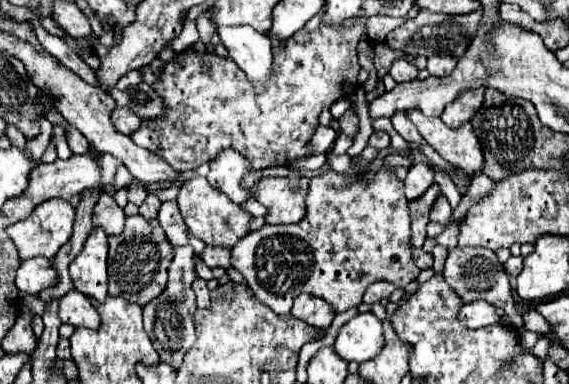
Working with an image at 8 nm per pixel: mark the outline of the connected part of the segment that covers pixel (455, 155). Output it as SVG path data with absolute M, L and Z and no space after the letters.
M409 111L409 119L419 129L421 137L455 169L475 175L483 169L483 151L471 123L449 129L439 117L427 117L421 111Z

